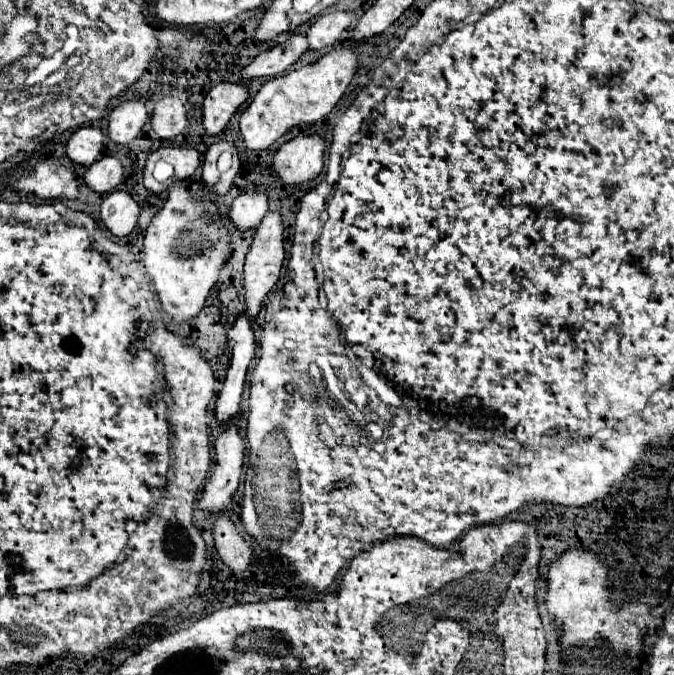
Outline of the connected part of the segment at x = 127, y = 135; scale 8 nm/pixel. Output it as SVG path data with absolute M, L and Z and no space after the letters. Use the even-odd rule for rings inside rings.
M126 100L118 104L108 116L108 136L118 144L128 144L138 136L144 122L148 120L148 110L142 102Z

